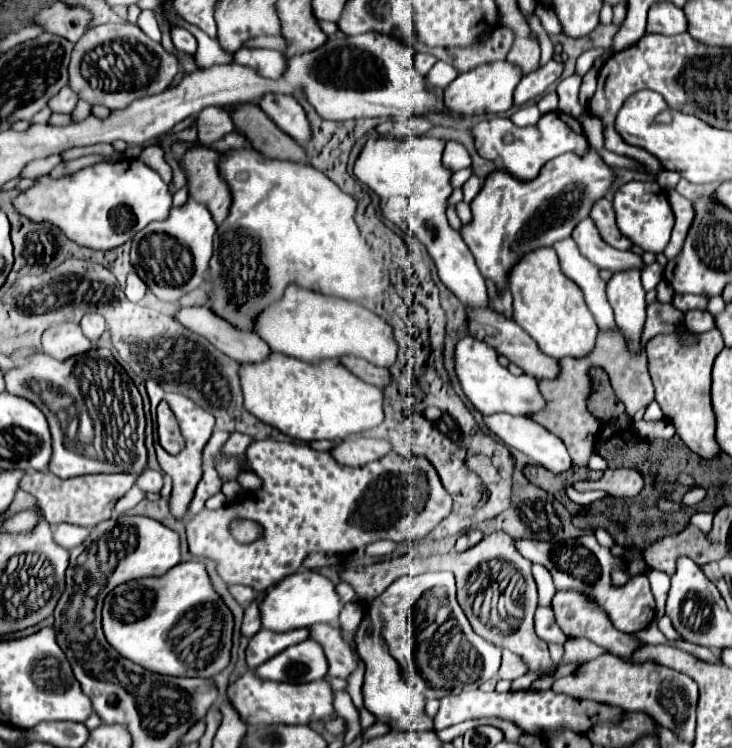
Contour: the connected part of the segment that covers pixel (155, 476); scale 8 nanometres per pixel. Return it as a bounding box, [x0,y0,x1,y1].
[136,468,162,494]

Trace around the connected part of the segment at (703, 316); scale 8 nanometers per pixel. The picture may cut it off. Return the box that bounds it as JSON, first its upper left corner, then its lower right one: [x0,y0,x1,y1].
[684,310,714,332]

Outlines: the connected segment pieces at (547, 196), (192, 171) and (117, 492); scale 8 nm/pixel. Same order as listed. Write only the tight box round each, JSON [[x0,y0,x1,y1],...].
[[462,148,614,288],[180,144,232,224],[20,472,136,528]]

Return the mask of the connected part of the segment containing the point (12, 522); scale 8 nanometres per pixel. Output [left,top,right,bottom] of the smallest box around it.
[2,512,38,532]

